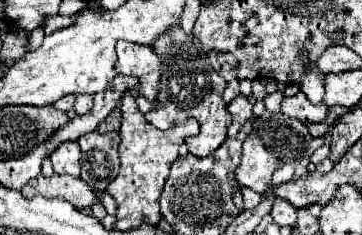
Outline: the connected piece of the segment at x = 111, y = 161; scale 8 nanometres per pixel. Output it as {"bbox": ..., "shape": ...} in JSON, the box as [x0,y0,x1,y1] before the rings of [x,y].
{"bbox":[78,132,120,214],"shape":[[[88,132],[80,136],[78,144],[82,148],[82,174],[80,178],[86,180],[94,190],[102,190],[102,204],[108,214],[116,214],[116,204],[112,196],[106,192],[106,184],[110,184],[120,168],[118,160],[118,132]]]}

